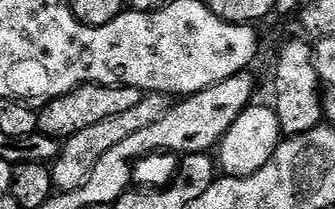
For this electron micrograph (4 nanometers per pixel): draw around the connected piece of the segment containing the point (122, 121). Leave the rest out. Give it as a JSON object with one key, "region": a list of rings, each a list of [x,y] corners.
{"region":[[[146,93],[139,103],[135,103],[135,107],[123,111],[123,115],[111,115],[111,119],[103,119],[103,123],[95,123],[95,127],[79,131],[79,135],[64,138],[59,155],[51,163],[54,190],[59,193],[79,191],[79,187],[87,183],[87,175],[95,171],[95,163],[99,163],[99,159],[103,159],[103,155],[111,151],[111,147],[123,143],[123,139],[144,131],[146,127],[151,127],[151,123],[159,123],[159,119],[167,115],[170,104],[170,98],[166,94]]]}

